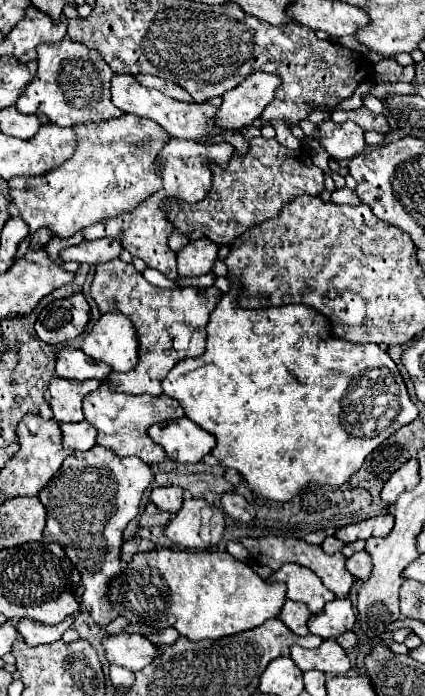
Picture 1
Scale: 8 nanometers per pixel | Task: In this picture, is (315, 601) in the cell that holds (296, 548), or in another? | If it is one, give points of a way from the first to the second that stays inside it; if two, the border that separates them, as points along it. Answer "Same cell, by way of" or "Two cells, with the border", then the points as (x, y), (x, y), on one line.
Two cells, with the border (275, 571), (286, 563), (295, 563), (296, 565), (308, 567), (309, 570), (314, 571), (320, 577), (322, 583), (330, 591), (336, 594), (336, 598)

